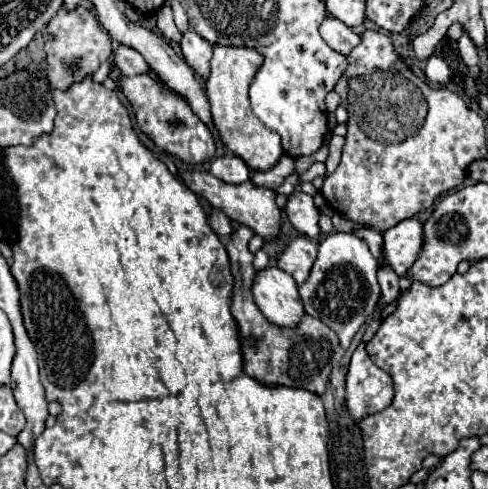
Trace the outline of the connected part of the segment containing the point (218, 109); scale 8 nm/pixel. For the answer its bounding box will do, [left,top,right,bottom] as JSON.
[205,46,283,170]

